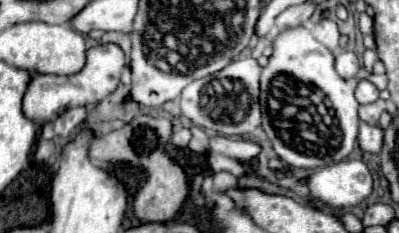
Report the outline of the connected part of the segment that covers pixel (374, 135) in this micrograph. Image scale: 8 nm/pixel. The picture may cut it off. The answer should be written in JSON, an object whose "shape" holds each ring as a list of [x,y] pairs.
{"shape":[[[361,123],[359,125],[359,145],[363,151],[367,153],[379,153],[383,147],[383,129],[377,125],[367,125]]]}

